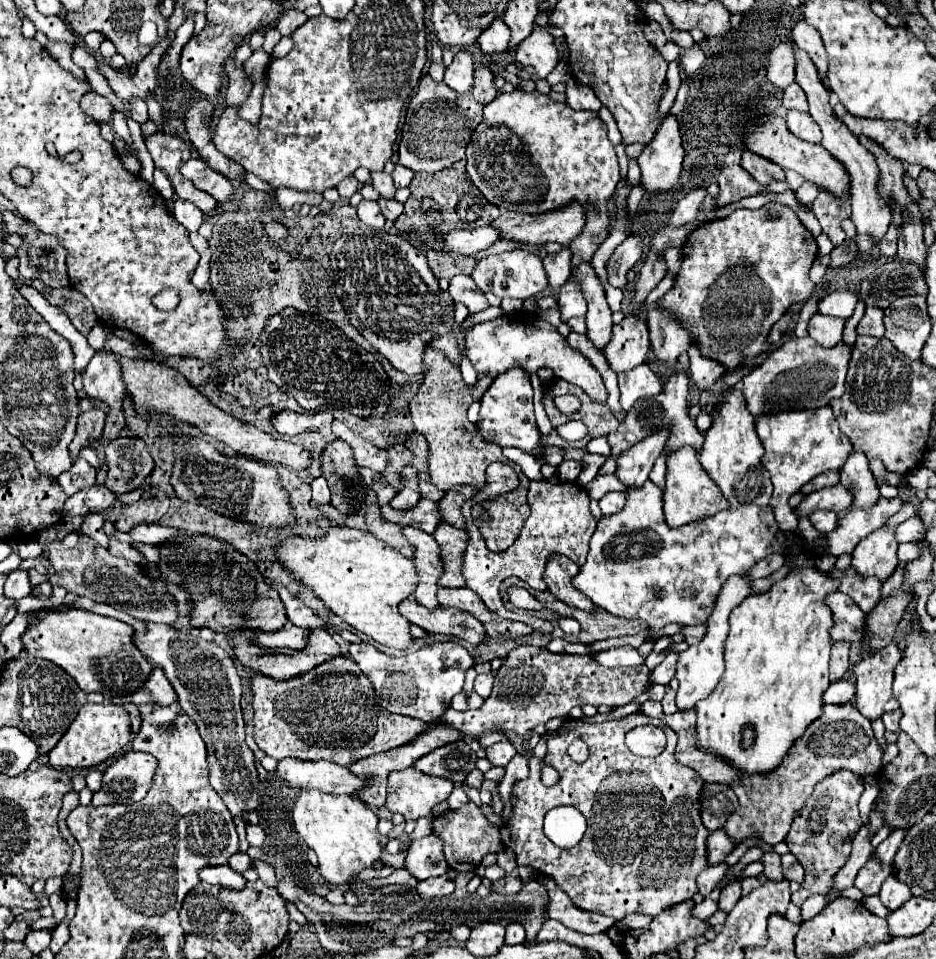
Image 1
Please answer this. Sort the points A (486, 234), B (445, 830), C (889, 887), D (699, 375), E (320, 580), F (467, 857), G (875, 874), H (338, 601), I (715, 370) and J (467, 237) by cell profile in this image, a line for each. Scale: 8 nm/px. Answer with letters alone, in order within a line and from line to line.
A J
B F
C
D I
E H
G

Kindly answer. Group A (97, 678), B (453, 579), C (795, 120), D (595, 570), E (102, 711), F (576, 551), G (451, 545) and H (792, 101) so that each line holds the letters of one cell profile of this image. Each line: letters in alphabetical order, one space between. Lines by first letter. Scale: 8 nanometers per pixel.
A
B G
C
D
E
F
H

